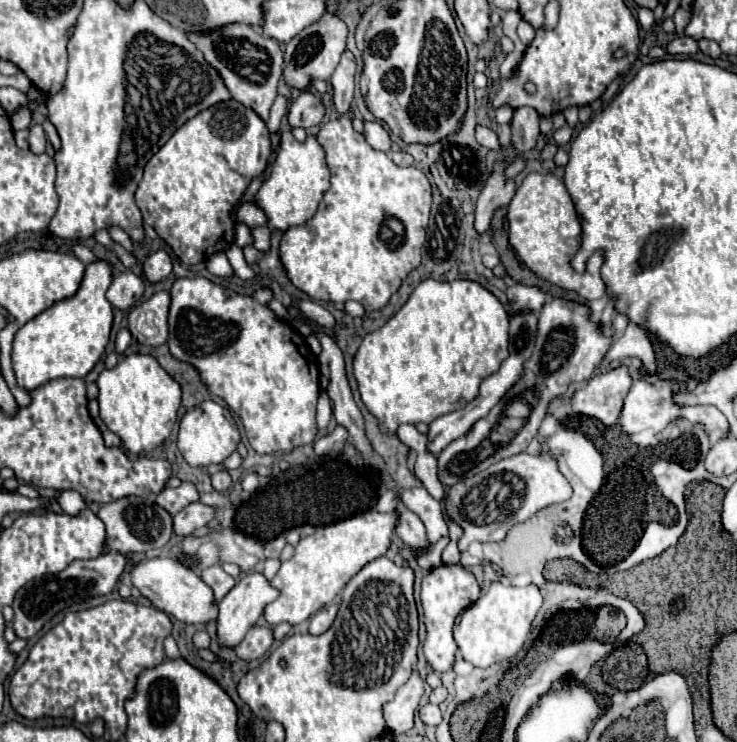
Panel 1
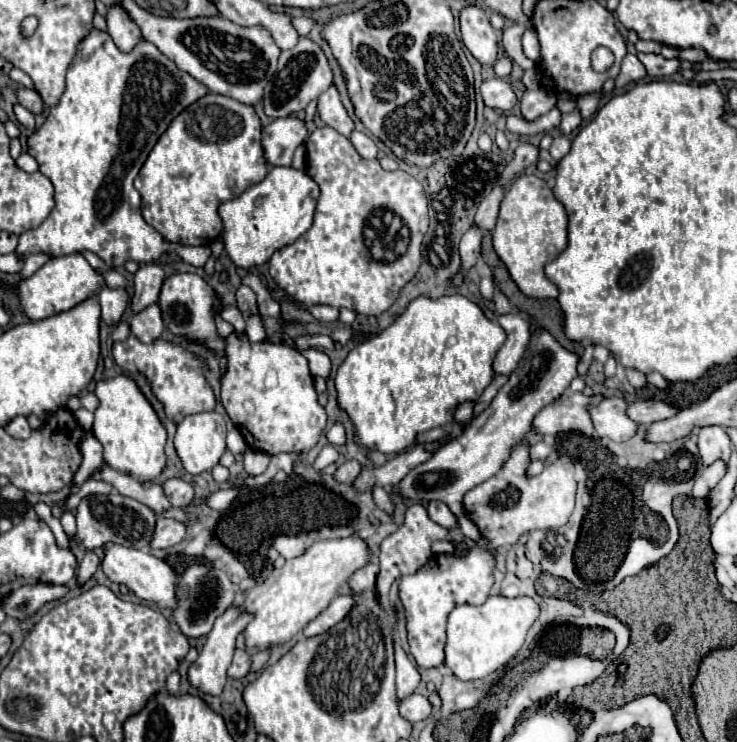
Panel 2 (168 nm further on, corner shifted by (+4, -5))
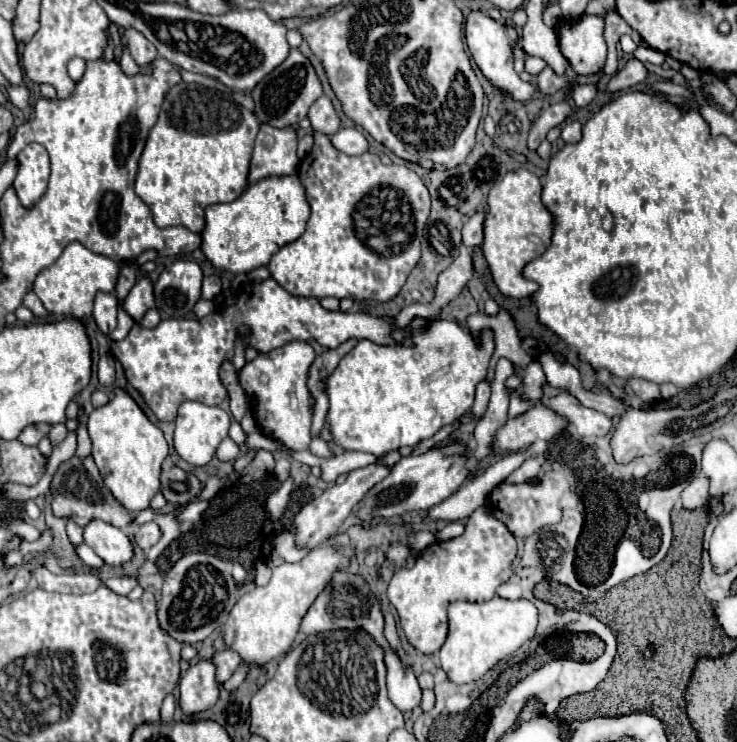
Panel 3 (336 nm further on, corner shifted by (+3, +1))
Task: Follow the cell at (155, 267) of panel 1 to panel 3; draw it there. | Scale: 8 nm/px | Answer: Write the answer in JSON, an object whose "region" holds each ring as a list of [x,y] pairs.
{"region":[[[143,278],[139,280],[131,292],[127,294],[127,300],[123,300],[123,310],[135,320],[139,322],[143,318],[143,314],[155,306],[155,300],[153,300],[153,284],[149,278]]]}

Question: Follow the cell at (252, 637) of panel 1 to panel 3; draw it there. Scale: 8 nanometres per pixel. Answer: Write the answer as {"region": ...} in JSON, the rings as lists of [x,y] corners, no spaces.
{"region":[[[227,648],[227,650],[215,652],[211,656],[211,662],[217,668],[217,684],[223,684],[237,670],[237,666],[241,664],[241,658],[239,658],[237,652],[233,652],[233,650]]]}

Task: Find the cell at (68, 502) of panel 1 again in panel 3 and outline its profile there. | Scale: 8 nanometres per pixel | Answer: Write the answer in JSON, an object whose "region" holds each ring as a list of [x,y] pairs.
{"region":[[[73,520],[67,522],[67,536],[69,536],[69,542],[71,542],[73,546],[83,544],[83,528],[77,526]]]}

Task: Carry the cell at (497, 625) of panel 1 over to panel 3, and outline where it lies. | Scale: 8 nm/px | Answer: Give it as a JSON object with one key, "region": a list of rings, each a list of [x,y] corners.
{"region":[[[493,596],[483,604],[453,602],[449,606],[449,636],[439,650],[441,670],[455,684],[475,682],[499,660],[513,654],[523,642],[527,642],[527,638],[533,638],[535,628],[537,608],[525,598],[503,600],[499,596]]]}

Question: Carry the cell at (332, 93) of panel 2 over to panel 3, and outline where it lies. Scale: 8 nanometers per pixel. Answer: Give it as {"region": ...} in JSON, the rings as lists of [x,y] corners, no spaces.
{"region":[[[321,96],[315,100],[315,104],[309,108],[307,118],[311,122],[313,132],[323,132],[323,134],[331,136],[341,128],[339,116],[337,116],[337,112],[327,96]]]}

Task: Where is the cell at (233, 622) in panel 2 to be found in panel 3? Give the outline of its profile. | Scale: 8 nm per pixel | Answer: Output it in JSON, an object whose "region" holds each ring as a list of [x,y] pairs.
{"region":[[[201,660],[179,682],[179,708],[185,716],[205,712],[215,706],[219,698],[219,686],[215,682],[215,666],[211,660]]]}

